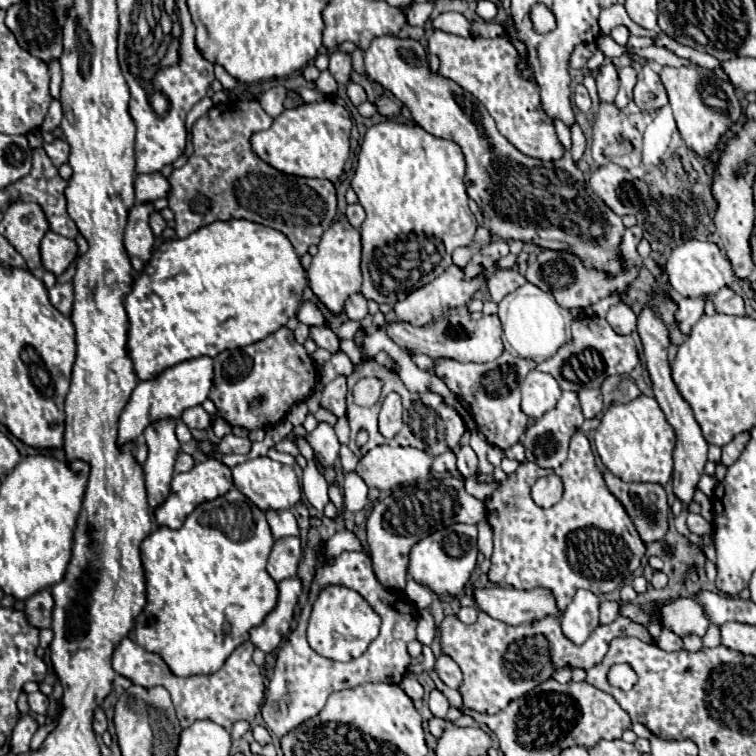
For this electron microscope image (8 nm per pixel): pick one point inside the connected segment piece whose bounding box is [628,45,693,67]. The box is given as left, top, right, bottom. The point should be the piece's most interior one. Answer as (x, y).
(660, 55)

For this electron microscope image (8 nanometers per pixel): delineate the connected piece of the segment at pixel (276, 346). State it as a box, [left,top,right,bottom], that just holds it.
[210,327,314,431]

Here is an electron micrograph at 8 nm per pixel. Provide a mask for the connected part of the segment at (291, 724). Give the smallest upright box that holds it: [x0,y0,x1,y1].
[264,551,416,737]

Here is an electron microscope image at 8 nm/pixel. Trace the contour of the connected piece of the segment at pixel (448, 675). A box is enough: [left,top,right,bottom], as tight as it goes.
[434,653,462,689]

